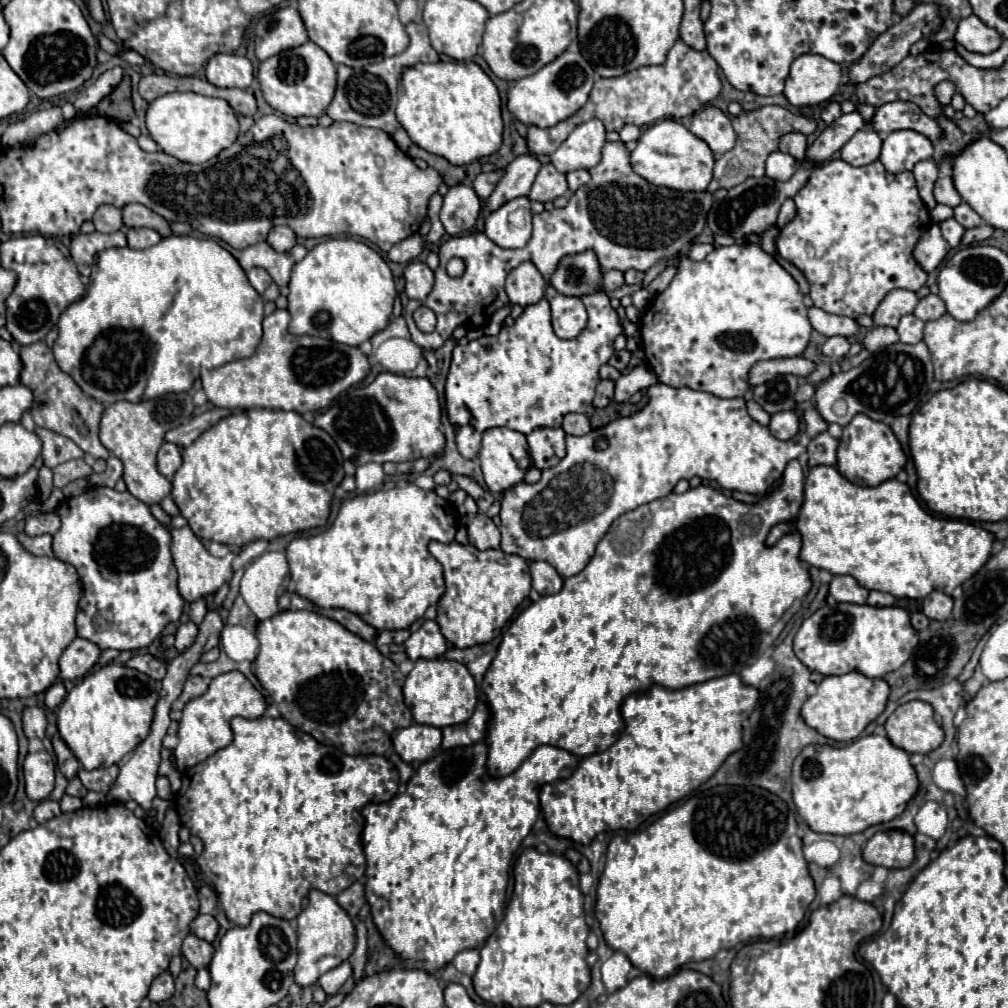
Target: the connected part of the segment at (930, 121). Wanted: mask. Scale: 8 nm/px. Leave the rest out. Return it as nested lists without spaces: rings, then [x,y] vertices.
[[[885,103],[877,109],[871,129],[877,133],[891,133],[899,129],[913,129],[917,133],[923,133],[925,137],[939,139],[943,137],[943,129],[933,117],[927,117],[915,103]]]

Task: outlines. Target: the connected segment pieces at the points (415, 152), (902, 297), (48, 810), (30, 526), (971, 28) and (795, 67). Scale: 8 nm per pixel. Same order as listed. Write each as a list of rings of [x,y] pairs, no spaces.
[[[411,145],[411,149],[409,149],[407,153],[409,153],[411,157],[419,157],[419,159],[427,161],[429,167],[435,167],[435,169],[441,173],[443,181],[445,181],[449,187],[461,183],[461,181],[465,179],[465,175],[467,175],[467,169],[465,169],[463,165],[453,165],[453,163],[449,163],[445,157],[433,155],[433,153],[421,149],[419,145]]]
[[[895,289],[891,291],[877,307],[877,311],[873,313],[873,321],[875,325],[883,325],[883,327],[897,327],[899,319],[907,313],[913,313],[915,305],[919,303],[917,295],[913,291],[907,289]]]
[[[45,799],[45,801],[41,801],[41,803],[35,807],[33,817],[35,817],[37,823],[47,823],[49,819],[57,817],[59,813],[61,813],[59,803],[57,803],[57,801],[51,801],[51,799]]]
[[[39,513],[25,519],[25,535],[29,537],[43,535],[43,533],[53,535],[55,531],[59,531],[59,527],[61,527],[61,521],[57,513]]]
[[[969,15],[957,23],[955,43],[963,45],[967,51],[973,53],[993,53],[1001,45],[1001,35],[987,27],[977,15]]]
[[[801,55],[793,61],[791,73],[785,79],[785,95],[791,101],[791,105],[803,107],[803,105],[817,105],[823,101],[829,101],[841,85],[841,65],[825,59],[823,55]]]

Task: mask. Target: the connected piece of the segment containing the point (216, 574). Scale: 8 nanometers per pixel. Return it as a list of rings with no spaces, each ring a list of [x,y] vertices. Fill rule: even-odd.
[[[181,527],[181,529],[171,529],[173,535],[173,543],[171,543],[171,553],[175,559],[175,567],[179,571],[179,591],[183,595],[185,601],[195,601],[199,597],[211,595],[215,593],[223,583],[231,581],[233,575],[233,559],[235,553],[229,553],[227,557],[213,557],[207,553],[207,549],[201,545],[201,541],[193,535],[193,531],[189,527]]]

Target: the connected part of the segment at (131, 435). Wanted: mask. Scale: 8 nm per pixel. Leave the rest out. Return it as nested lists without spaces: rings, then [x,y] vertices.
[[[189,393],[165,395],[159,399],[147,399],[139,403],[117,401],[109,405],[101,419],[101,443],[123,461],[123,479],[133,497],[147,505],[159,505],[163,497],[171,493],[171,483],[157,469],[157,451],[165,441],[165,433],[191,419],[193,401]]]

